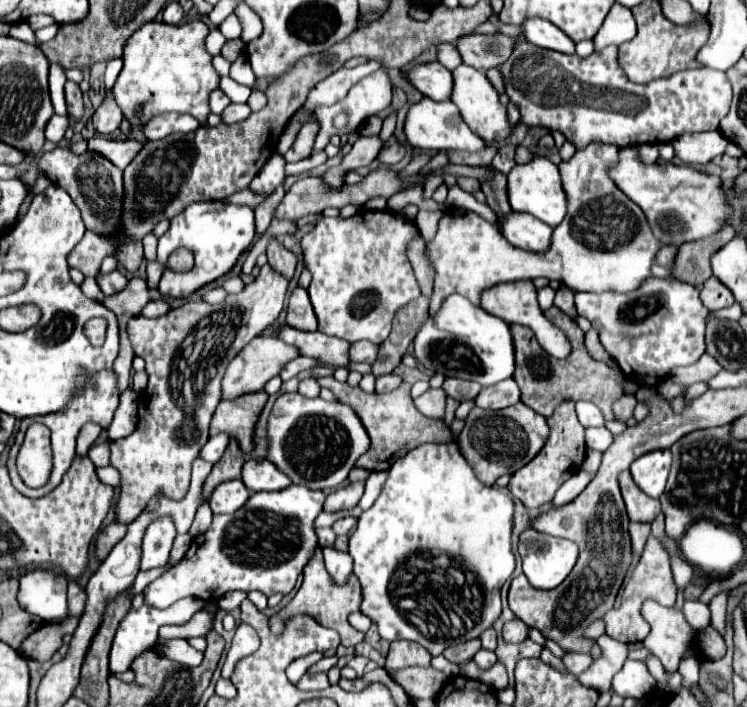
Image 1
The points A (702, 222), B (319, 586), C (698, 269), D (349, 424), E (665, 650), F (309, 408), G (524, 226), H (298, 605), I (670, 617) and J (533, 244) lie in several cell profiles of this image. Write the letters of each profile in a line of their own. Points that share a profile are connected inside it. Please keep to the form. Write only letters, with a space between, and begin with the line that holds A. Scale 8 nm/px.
A
B H
C
D F
E I
G J

